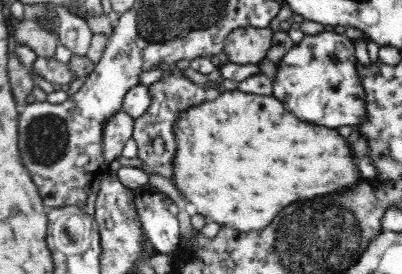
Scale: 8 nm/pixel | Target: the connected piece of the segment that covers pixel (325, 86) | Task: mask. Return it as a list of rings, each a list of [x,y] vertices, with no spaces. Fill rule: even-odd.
[[[326,27],[316,35],[305,35],[277,63],[277,73],[272,80],[272,94],[300,120],[313,125],[320,125],[331,129],[343,125],[353,126],[359,123],[363,115],[363,88],[359,87],[359,80],[355,76],[355,46],[354,39],[334,29]]]

